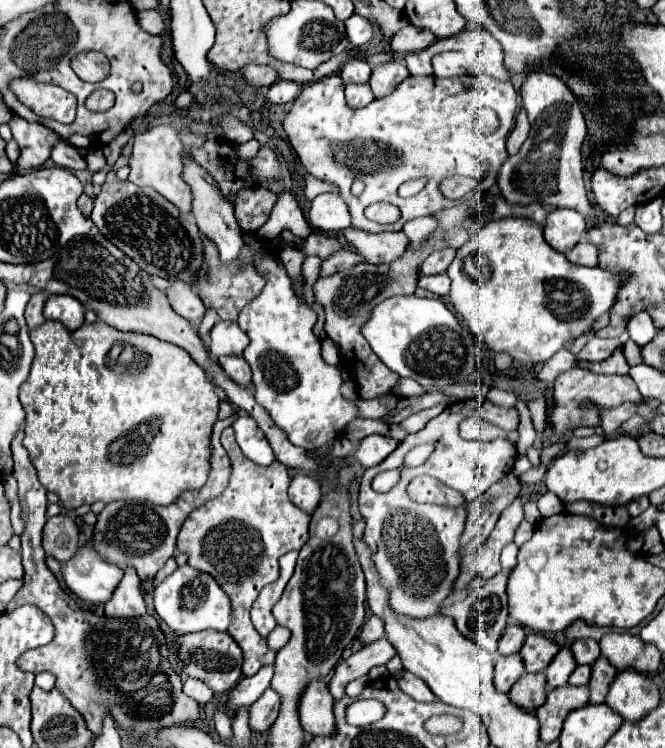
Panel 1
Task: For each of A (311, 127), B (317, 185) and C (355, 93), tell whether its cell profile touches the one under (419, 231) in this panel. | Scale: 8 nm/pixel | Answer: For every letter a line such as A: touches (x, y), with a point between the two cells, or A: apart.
A: touches (415, 218)
B: apart
C: apart

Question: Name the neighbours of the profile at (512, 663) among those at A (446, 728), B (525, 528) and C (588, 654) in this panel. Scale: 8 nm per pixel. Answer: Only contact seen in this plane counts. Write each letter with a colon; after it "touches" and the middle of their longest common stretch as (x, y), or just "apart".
A: apart
B: apart
C: apart

